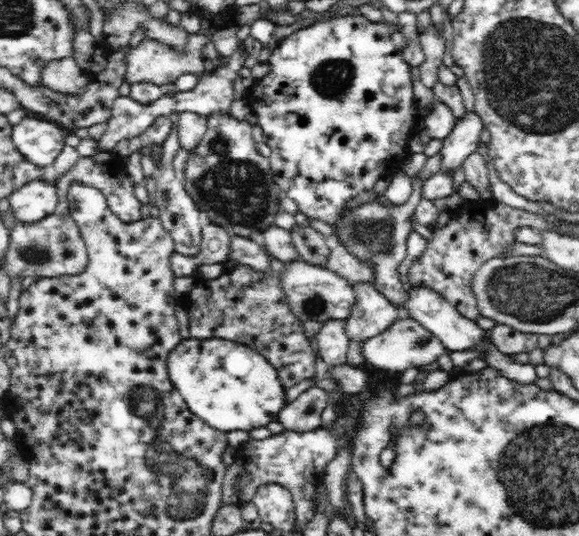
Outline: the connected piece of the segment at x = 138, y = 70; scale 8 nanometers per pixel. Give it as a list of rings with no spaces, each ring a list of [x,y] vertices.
[[[194,34],[191,37],[191,43],[186,52],[179,56],[173,50],[167,50],[167,47],[156,43],[155,41],[144,40],[135,48],[131,48],[126,55],[126,81],[131,84],[133,81],[152,81],[157,85],[163,86],[163,83],[171,83],[183,73],[199,75],[205,73],[204,62],[201,58],[200,49],[203,48],[209,40],[203,34]]]

